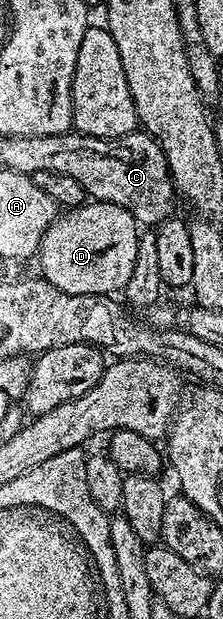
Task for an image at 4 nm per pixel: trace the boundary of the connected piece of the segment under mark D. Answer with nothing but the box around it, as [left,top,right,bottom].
[38,202,138,296]

